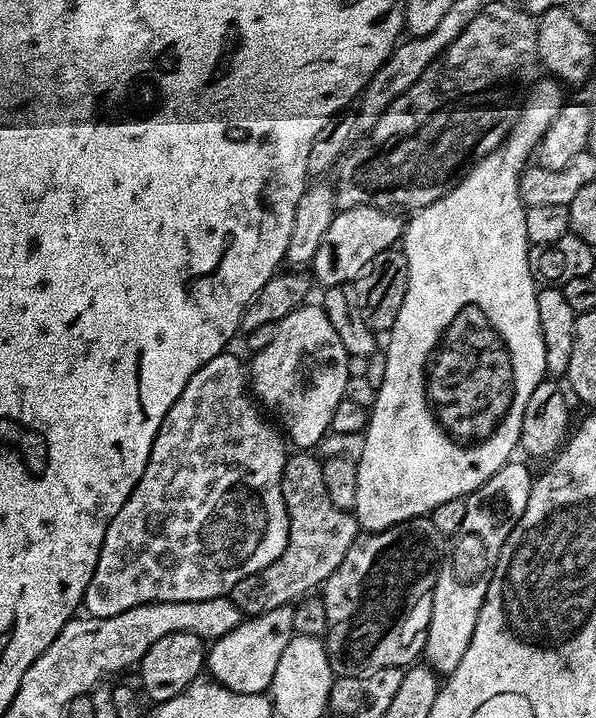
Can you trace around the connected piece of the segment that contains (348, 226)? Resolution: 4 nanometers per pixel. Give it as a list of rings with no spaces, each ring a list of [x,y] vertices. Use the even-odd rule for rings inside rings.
[[[374,206],[337,211],[326,234],[322,234],[322,242],[318,242],[318,250],[310,265],[315,283],[324,288],[333,288],[339,284],[351,285],[373,258],[382,254],[382,250],[393,247],[403,237],[406,224],[396,216],[399,215],[395,211]]]

